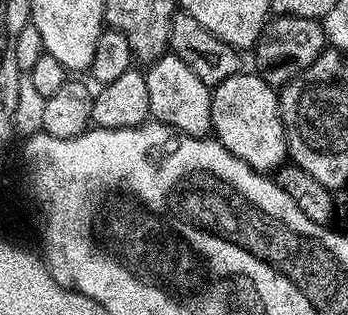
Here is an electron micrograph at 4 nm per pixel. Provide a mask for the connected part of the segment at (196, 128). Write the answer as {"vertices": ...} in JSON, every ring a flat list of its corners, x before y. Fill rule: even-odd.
{"vertices":[[167,52,155,62,149,63,145,76,153,121,163,122,165,126,171,126,191,138,201,138,211,133,211,87,206,86,204,80,200,80,200,76,196,76,196,72,192,72,192,68,184,64,184,60,180,60,172,52]]}

